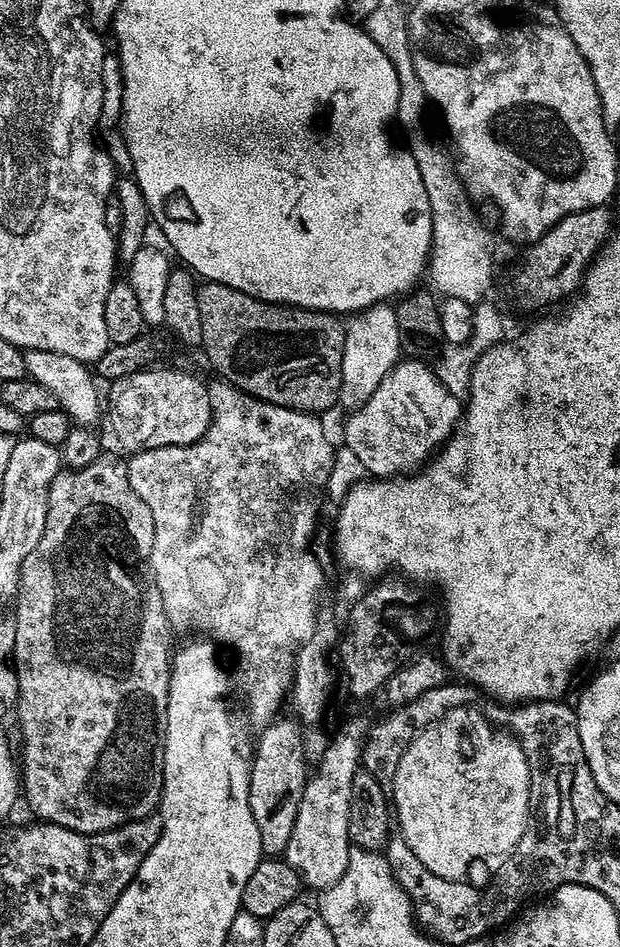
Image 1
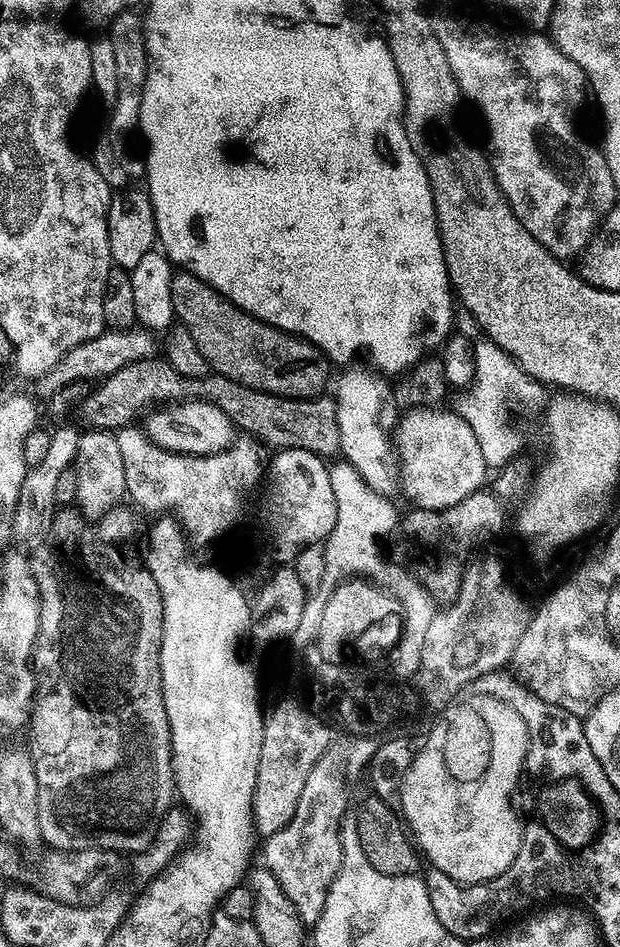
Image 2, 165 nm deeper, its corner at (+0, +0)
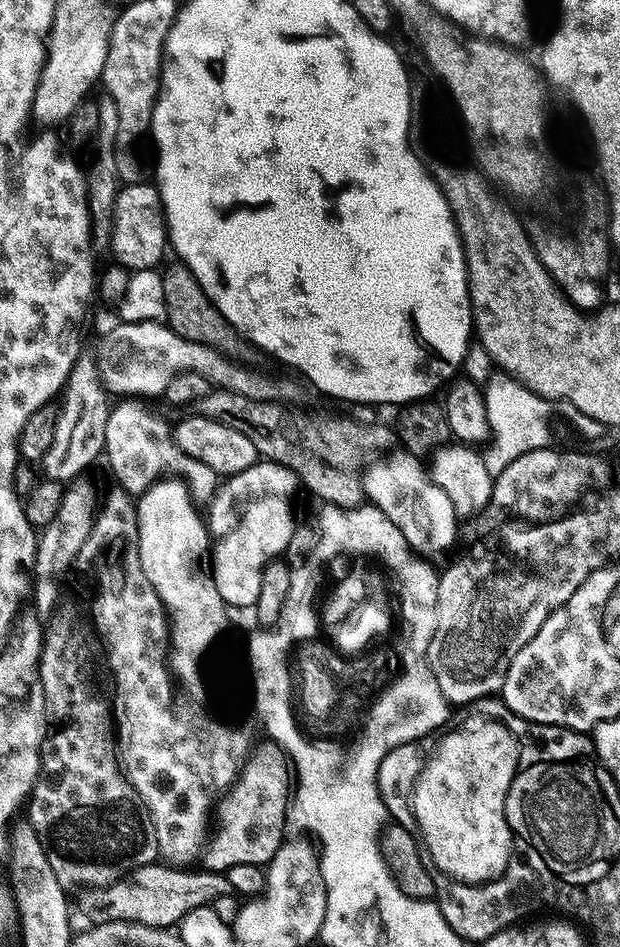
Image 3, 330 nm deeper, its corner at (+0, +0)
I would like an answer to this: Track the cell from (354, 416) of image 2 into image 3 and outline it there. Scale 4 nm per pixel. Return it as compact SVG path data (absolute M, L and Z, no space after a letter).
M396 450L384 459L373 463L364 473L365 497L400 528L413 553L444 552L454 547L458 517L452 500L446 490L432 480L429 469L420 465L423 464L421 457Z

